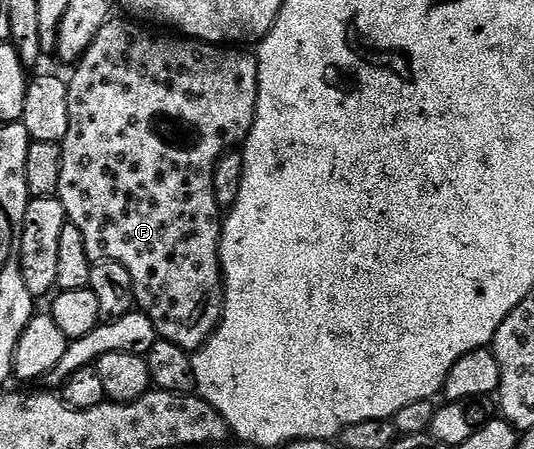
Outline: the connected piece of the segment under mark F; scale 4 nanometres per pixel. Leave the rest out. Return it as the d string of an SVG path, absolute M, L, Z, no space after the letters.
M112 19L105 23L105 27L101 27L101 31L97 31L97 39L93 39L93 43L89 47L89 51L85 51L85 55L74 66L75 74L69 77L67 81L67 90L69 91L69 131L62 141L63 162L61 163L61 183L59 184L59 192L57 194L61 207L65 207L65 215L69 224L77 227L77 231L81 231L81 236L85 238L85 251L89 251L89 259L94 263L97 261L112 261L113 263L121 263L121 267L125 267L125 271L129 271L129 276L133 278L133 291L135 292L136 306L144 313L149 315L149 319L153 319L153 327L157 331L160 339L169 343L177 343L177 347L194 351L200 349L208 339L211 333L219 326L219 320L223 314L223 268L219 266L219 237L223 233L221 224L221 210L217 199L213 195L213 175L217 163L221 159L221 155L225 152L234 150L236 147L242 146L247 140L249 131L255 122L255 108L257 107L257 95L259 94L259 63L254 56L251 57L247 53L242 53L239 47L224 47L222 45L211 45L208 41L196 41L190 37L182 35L167 35L171 37L162 37L159 33L150 33L138 20L126 19L127 21L118 21Z

